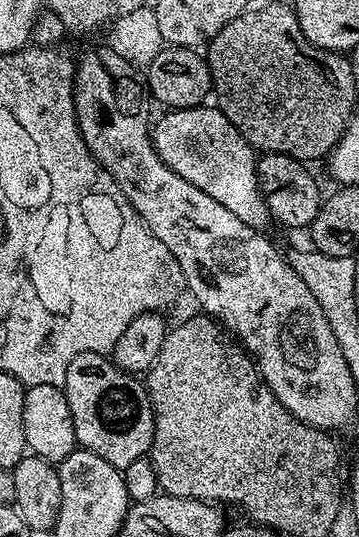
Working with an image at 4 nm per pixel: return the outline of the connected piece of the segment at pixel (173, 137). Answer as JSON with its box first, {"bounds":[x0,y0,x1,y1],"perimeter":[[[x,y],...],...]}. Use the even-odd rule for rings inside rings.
{"bounds":[152,105,271,229],"perimeter":[[[214,105],[179,107],[167,110],[165,114],[166,116],[152,127],[154,148],[164,165],[180,173],[184,181],[192,181],[192,185],[208,193],[208,197],[216,197],[216,201],[220,201],[224,209],[232,209],[232,213],[236,213],[236,217],[240,217],[244,225],[255,229],[271,226],[270,210],[264,201],[262,190],[258,187],[258,159],[255,148],[238,132],[236,125],[232,125],[232,121],[228,121],[228,117],[224,117],[224,113]]]}

